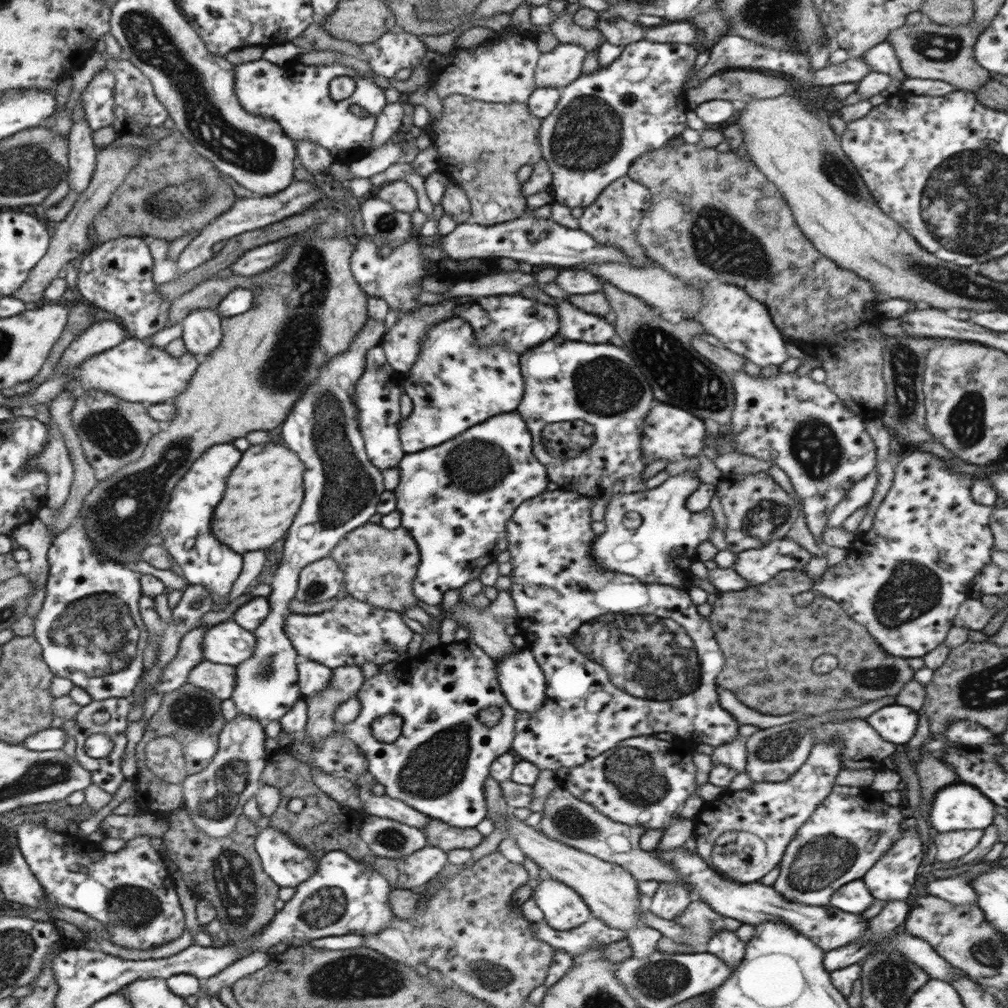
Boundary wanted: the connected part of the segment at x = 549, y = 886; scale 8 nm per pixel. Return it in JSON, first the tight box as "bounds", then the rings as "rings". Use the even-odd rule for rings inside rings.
{"bounds":[533,869,593,932],"rings":[[[544,869],[541,870],[533,890],[536,904],[544,913],[544,922],[554,930],[567,932],[584,925],[593,917],[593,912],[578,892],[552,879]]]}

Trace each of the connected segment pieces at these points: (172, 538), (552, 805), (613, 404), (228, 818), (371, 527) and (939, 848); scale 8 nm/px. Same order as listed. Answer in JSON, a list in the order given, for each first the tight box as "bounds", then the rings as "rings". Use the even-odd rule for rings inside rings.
[{"bounds":[160,443,243,609],"rings":[[[222,443],[220,446],[215,445],[214,450],[206,450],[204,454],[197,461],[194,461],[192,468],[189,472],[182,476],[181,481],[178,482],[176,488],[174,488],[173,496],[170,498],[168,508],[161,520],[160,536],[163,538],[164,547],[169,550],[173,560],[178,563],[178,571],[185,577],[188,584],[202,584],[214,598],[211,608],[224,609],[232,600],[226,599],[230,596],[230,590],[234,586],[234,582],[238,580],[240,572],[243,568],[243,556],[236,554],[234,550],[230,550],[228,546],[220,544],[212,532],[210,532],[210,518],[212,518],[212,512],[214,512],[214,506],[220,502],[222,498],[222,492],[226,488],[226,478],[228,474],[232,472],[232,468],[238,464],[242,452],[235,448],[232,443]]]},{"bounds":[536,786,684,884],"rings":[[[560,786],[550,794],[543,810],[542,820],[536,826],[548,838],[566,843],[578,850],[586,851],[592,856],[601,858],[625,869],[628,869],[637,881],[678,882],[684,884],[684,876],[678,873],[676,867],[670,863],[654,857],[651,852],[642,850],[639,846],[640,837],[646,832],[642,826],[626,826],[624,823],[614,822],[611,818],[600,814],[586,802],[574,798]]]},{"bounds":[518,338,656,521],"rings":[[[552,338],[528,349],[520,356],[520,370],[524,377],[524,396],[518,406],[518,412],[522,414],[526,426],[530,428],[533,438],[534,456],[545,467],[548,478],[556,482],[564,491],[576,492],[582,496],[588,496],[592,500],[592,518],[594,521],[603,521],[606,506],[610,498],[620,494],[632,494],[646,490],[644,469],[646,459],[642,457],[642,422],[652,410],[656,402],[649,380],[638,368],[637,362],[624,347],[618,347],[613,343],[587,343],[571,341],[570,339]],[[564,420],[584,420],[594,426],[594,441],[592,448],[584,450],[580,456],[574,458],[554,457],[542,446],[542,428],[552,422],[564,422]]]},{"bounds":[182,714,268,838],"rings":[[[238,714],[227,722],[220,734],[220,748],[213,761],[200,773],[188,775],[183,781],[182,805],[192,822],[212,838],[226,838],[232,834],[244,815],[244,804],[262,788],[261,776],[268,761],[264,749],[265,730],[260,722]]]},{"bounds":[329,522,421,615],"rings":[[[368,522],[346,534],[329,556],[344,573],[343,594],[350,594],[379,609],[398,611],[402,615],[406,609],[418,605],[413,584],[421,556],[415,540],[405,527],[387,529],[378,523]]]},{"bounds":[934,830,984,862],"rings":[[[953,830],[938,833],[934,838],[936,858],[938,861],[950,862],[968,854],[980,842],[984,830]]]}]

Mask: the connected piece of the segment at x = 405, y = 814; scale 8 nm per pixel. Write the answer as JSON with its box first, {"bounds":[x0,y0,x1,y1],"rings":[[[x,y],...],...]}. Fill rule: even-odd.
{"bounds":[354,774,430,830],"rings":[[[362,774],[354,782],[355,786],[359,789],[359,798],[362,800],[361,810],[365,815],[374,815],[382,818],[390,818],[414,826],[422,830],[428,822],[430,817],[414,810],[405,802],[398,801],[388,796],[373,796],[371,794],[371,786],[374,780],[370,774]]]}

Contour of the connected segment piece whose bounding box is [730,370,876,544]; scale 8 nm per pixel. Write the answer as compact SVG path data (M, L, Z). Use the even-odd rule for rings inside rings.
M745 371L732 374L735 406L731 416L734 452L750 454L762 460L770 460L786 472L797 496L802 500L807 527L816 544L822 536L826 521L834 507L846 497L854 483L860 482L876 467L876 446L864 427L864 420L856 415L848 405L826 383L810 379L810 375L800 376L798 372L778 371L768 378L750 376Z

